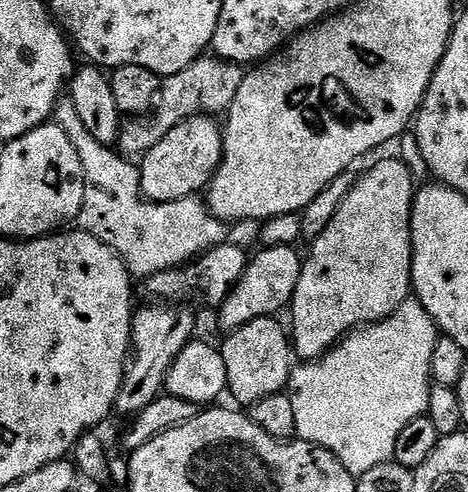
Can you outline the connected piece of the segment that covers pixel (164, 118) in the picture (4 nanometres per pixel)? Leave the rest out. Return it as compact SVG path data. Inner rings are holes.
M214 54L200 56L192 64L185 66L185 70L162 81L159 99L155 101L150 115L133 116L122 121L117 141L118 151L127 158L141 158L146 152L153 150L153 146L157 146L157 142L161 142L161 138L165 138L165 134L173 130L173 126L183 120L194 116L215 118L226 113L233 98L237 98L237 90L241 90L244 75L244 69L238 64L221 60Z

